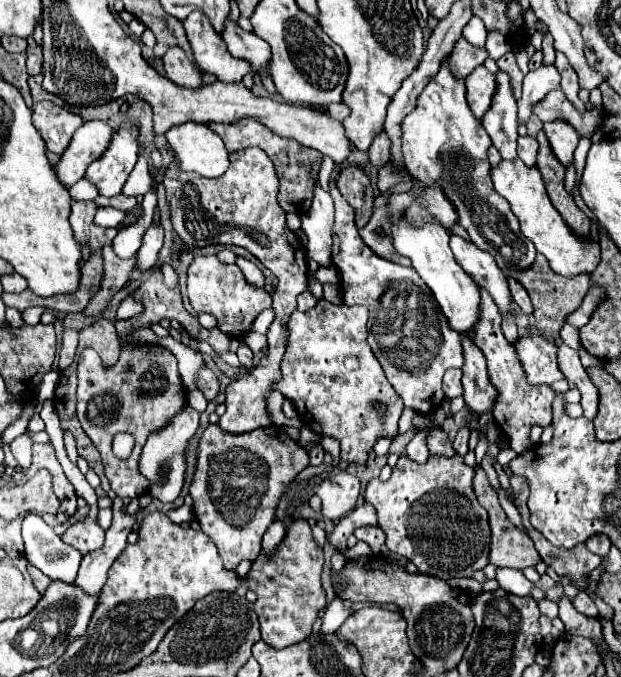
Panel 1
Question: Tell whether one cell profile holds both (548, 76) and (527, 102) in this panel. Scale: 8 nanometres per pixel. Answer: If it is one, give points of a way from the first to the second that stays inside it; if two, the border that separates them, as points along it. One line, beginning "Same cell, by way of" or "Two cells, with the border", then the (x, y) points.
Same cell, by way of (527, 89)

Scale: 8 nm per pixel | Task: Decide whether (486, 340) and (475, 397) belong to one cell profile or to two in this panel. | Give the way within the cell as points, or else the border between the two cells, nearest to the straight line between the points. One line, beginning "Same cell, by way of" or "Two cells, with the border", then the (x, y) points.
Two cells, with the border (473, 339), (474, 343), (484, 354), (490, 381), (496, 386), (499, 393), (493, 412)

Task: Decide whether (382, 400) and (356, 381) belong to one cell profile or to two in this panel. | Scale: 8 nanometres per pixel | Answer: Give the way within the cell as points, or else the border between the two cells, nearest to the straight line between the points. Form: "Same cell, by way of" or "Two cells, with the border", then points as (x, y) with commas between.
Same cell, by way of (363, 396)

